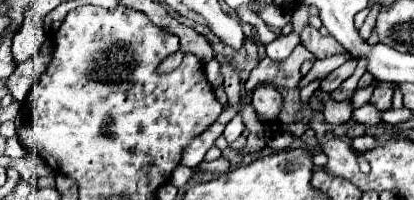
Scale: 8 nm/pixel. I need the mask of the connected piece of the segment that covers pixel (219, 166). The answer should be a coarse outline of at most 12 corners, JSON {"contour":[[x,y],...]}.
{"contour":[[221,156],[202,161],[200,171],[225,173],[230,163]]}

